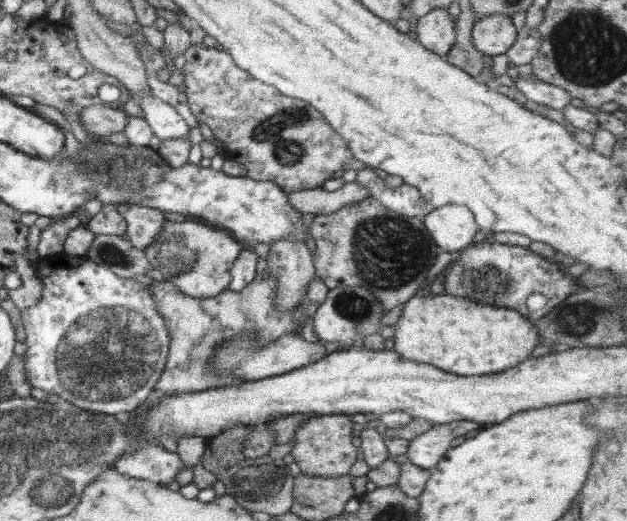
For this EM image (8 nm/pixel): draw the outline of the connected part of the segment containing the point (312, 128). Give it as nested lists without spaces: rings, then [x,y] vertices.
[[[203,43],[190,44],[187,51],[184,53],[185,56],[185,66],[183,66],[183,77],[185,77],[185,87],[187,90],[184,92],[184,98],[188,101],[191,113],[195,118],[199,119],[203,123],[209,126],[209,129],[213,132],[215,139],[218,139],[223,143],[223,159],[231,159],[231,161],[237,161],[241,165],[245,165],[247,169],[247,177],[257,180],[257,181],[270,181],[279,184],[279,187],[283,189],[287,194],[291,192],[301,192],[304,190],[311,190],[316,188],[321,188],[322,184],[328,179],[333,178],[335,173],[345,172],[348,169],[360,169],[365,165],[353,157],[351,150],[349,149],[349,142],[343,139],[343,136],[339,135],[331,127],[331,124],[327,122],[325,117],[321,115],[320,111],[317,111],[315,107],[311,107],[311,104],[307,101],[301,101],[301,99],[291,99],[291,97],[285,97],[281,95],[275,87],[267,85],[258,79],[255,79],[252,75],[249,75],[247,71],[243,71],[236,63],[233,58],[225,50],[217,50],[216,48],[209,48]]]

